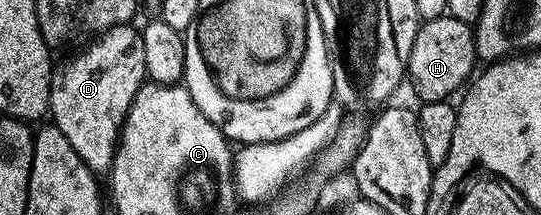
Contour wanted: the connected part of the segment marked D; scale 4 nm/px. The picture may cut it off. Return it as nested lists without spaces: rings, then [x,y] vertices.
[[[133,25],[112,27],[81,50],[85,49],[54,70],[48,114],[53,115],[52,122],[71,141],[82,161],[94,173],[105,173],[113,166],[121,126],[135,101],[135,93],[147,79],[143,37]]]

